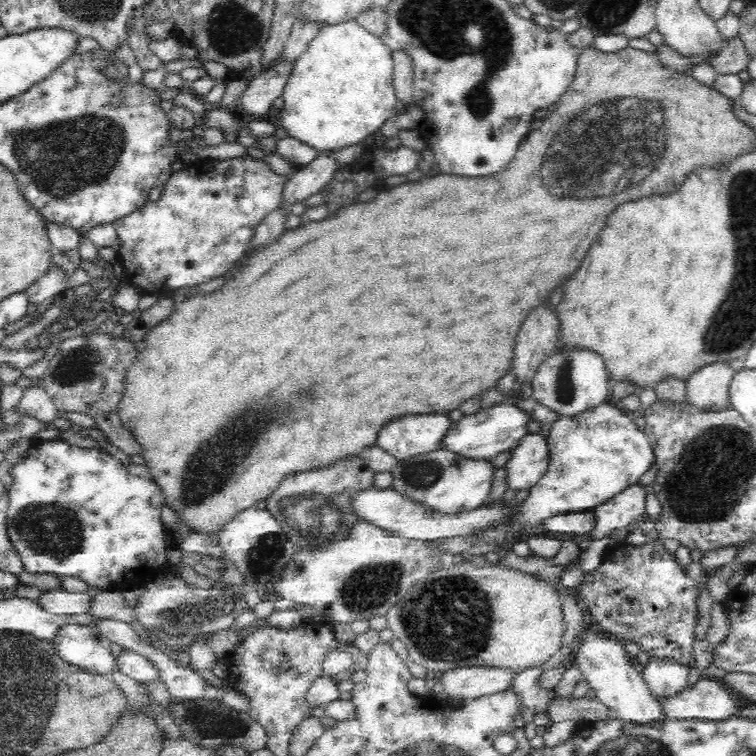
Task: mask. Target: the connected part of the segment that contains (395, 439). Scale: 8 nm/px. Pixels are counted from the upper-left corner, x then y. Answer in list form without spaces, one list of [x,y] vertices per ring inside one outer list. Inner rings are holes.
[[[418,414],[394,419],[378,434],[377,445],[399,461],[441,447],[454,423],[448,414]]]

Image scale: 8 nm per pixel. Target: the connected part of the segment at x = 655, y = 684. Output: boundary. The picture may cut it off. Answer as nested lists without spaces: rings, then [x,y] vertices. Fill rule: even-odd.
[[[670,661],[644,662],[644,667],[642,675],[658,700],[670,700],[687,688],[688,667]]]

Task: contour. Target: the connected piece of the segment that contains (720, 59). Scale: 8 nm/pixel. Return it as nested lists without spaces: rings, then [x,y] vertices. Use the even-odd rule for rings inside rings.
[[[736,36],[725,42],[710,64],[719,74],[738,74],[747,70],[749,62],[750,56],[744,49],[744,41]]]

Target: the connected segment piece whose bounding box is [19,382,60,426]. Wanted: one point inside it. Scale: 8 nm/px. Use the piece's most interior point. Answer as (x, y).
(35, 402)

